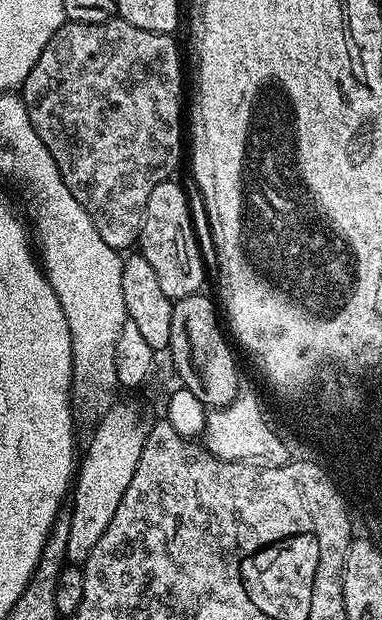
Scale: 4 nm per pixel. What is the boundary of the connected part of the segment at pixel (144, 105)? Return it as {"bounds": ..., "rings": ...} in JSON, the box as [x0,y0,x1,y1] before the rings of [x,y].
{"bounds":[22,17,184,253],"rings":[[[119,17],[108,19],[105,23],[66,21],[58,29],[58,33],[50,37],[46,49],[42,49],[42,57],[38,57],[34,69],[30,69],[22,88],[26,113],[30,113],[30,121],[38,137],[42,137],[42,145],[50,149],[50,157],[54,157],[54,165],[58,165],[58,173],[62,173],[66,189],[70,189],[70,193],[74,193],[74,198],[78,200],[78,205],[82,205],[82,209],[90,213],[90,221],[94,221],[94,229],[98,229],[102,241],[121,253],[137,246],[146,213],[146,201],[150,201],[150,192],[154,190],[154,185],[169,179],[173,174],[172,170],[180,163],[180,94],[184,91],[184,71],[180,68],[180,51],[174,40],[172,35],[138,29],[138,25],[130,25],[130,21]]]}

